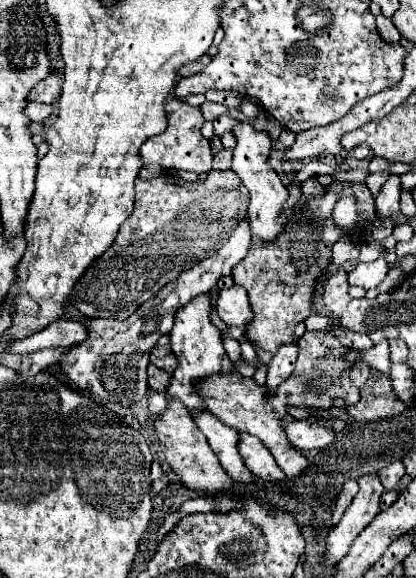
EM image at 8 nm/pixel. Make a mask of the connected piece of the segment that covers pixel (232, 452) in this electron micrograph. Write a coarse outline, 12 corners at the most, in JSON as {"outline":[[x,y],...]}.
{"outline":[[213,413],[193,415],[227,475],[253,483],[237,453],[237,431]]}

